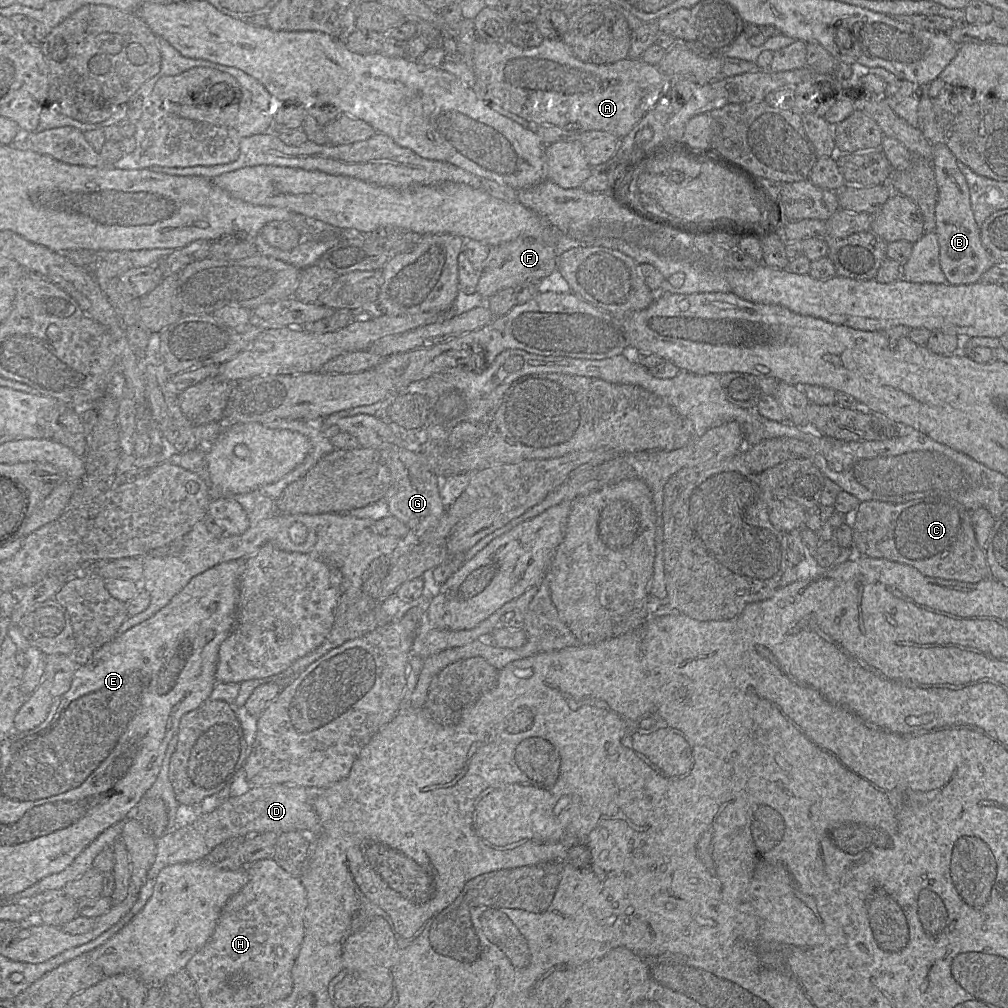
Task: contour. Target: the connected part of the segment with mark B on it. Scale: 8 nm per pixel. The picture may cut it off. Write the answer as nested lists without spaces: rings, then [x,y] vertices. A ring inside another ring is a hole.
[[[934,144],[932,150],[932,165],[937,184],[935,233],[939,243],[940,266],[947,283],[951,285],[976,283],[994,263],[982,244],[980,228],[971,209],[969,188],[957,166],[957,158],[944,144]]]

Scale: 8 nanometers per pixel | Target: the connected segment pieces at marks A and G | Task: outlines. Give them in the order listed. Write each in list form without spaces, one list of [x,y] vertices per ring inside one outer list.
[[[478,38],[473,47],[474,84],[472,89],[484,102],[494,103],[537,125],[554,125],[578,132],[605,131],[625,137],[665,94],[669,76],[657,66],[629,57],[610,64],[594,64],[575,58],[562,40],[543,39],[540,45],[519,48],[509,41],[486,43]]]
[[[335,413],[319,421],[322,426],[337,426],[340,431],[353,435],[361,448],[379,450],[379,480],[383,486],[383,499],[386,500],[391,515],[418,536],[438,523],[445,511],[439,492],[439,478],[423,456],[401,445],[401,438],[394,434],[388,422],[365,414],[337,417]]]

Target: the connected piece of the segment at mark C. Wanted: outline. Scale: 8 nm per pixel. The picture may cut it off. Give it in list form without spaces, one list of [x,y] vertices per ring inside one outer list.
[[[929,496],[906,503],[864,501],[855,511],[853,549],[856,555],[863,557],[885,558],[910,565],[924,576],[976,583],[989,577],[989,568],[985,551],[976,541],[970,514],[960,503],[941,496]]]

